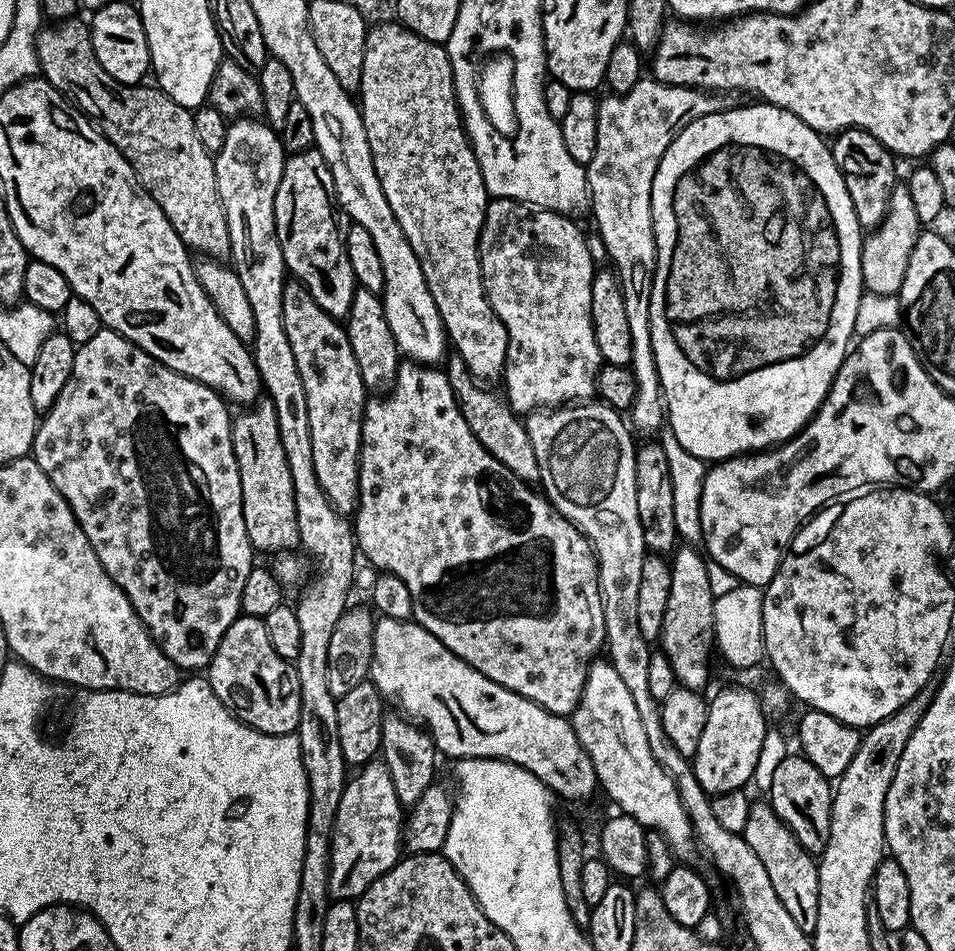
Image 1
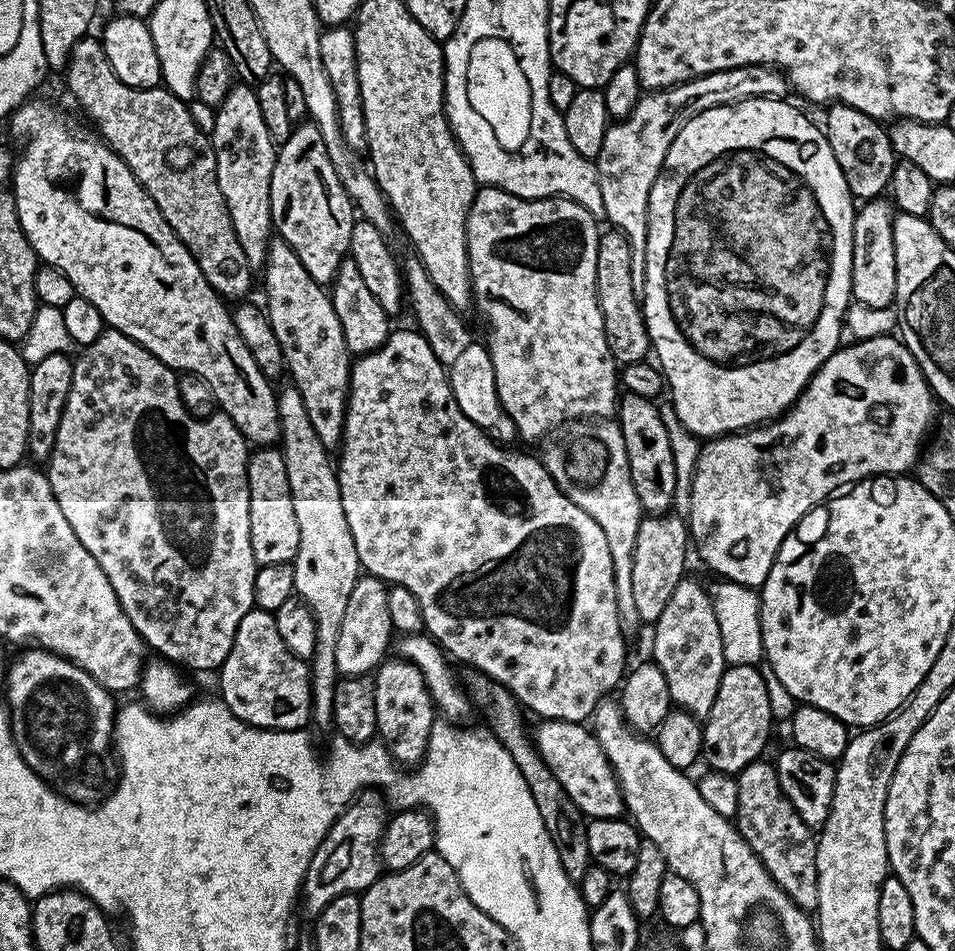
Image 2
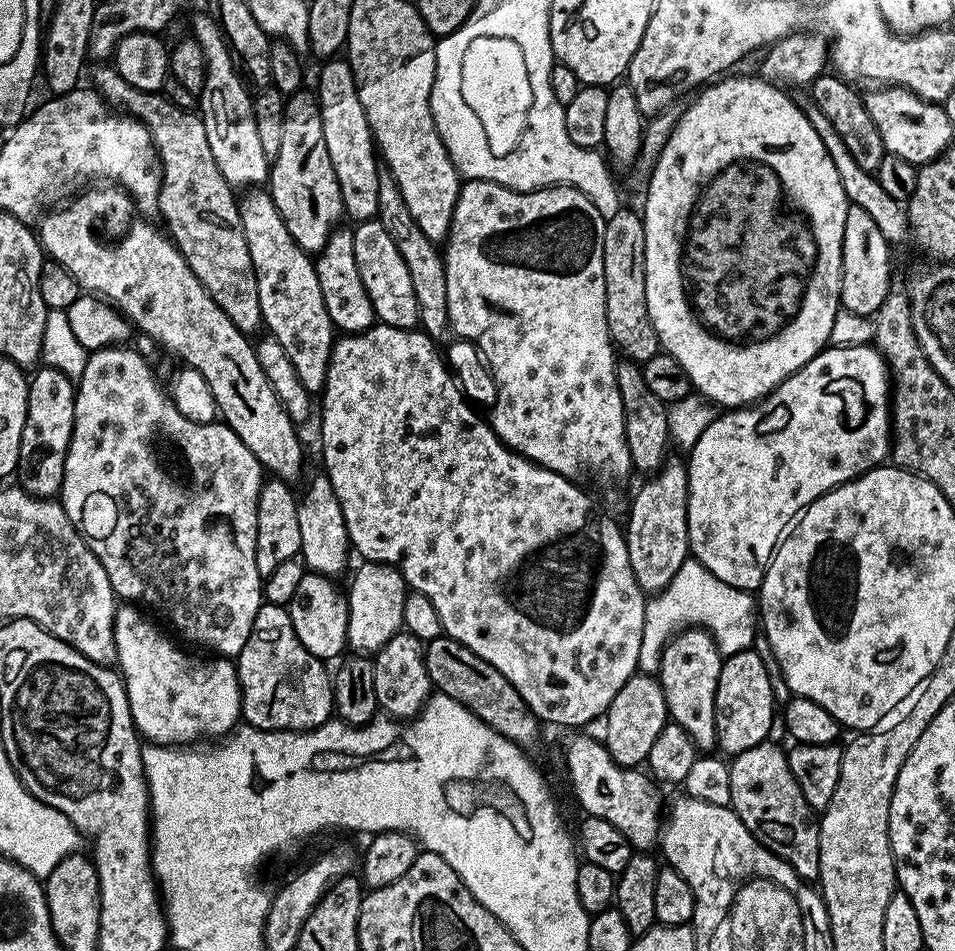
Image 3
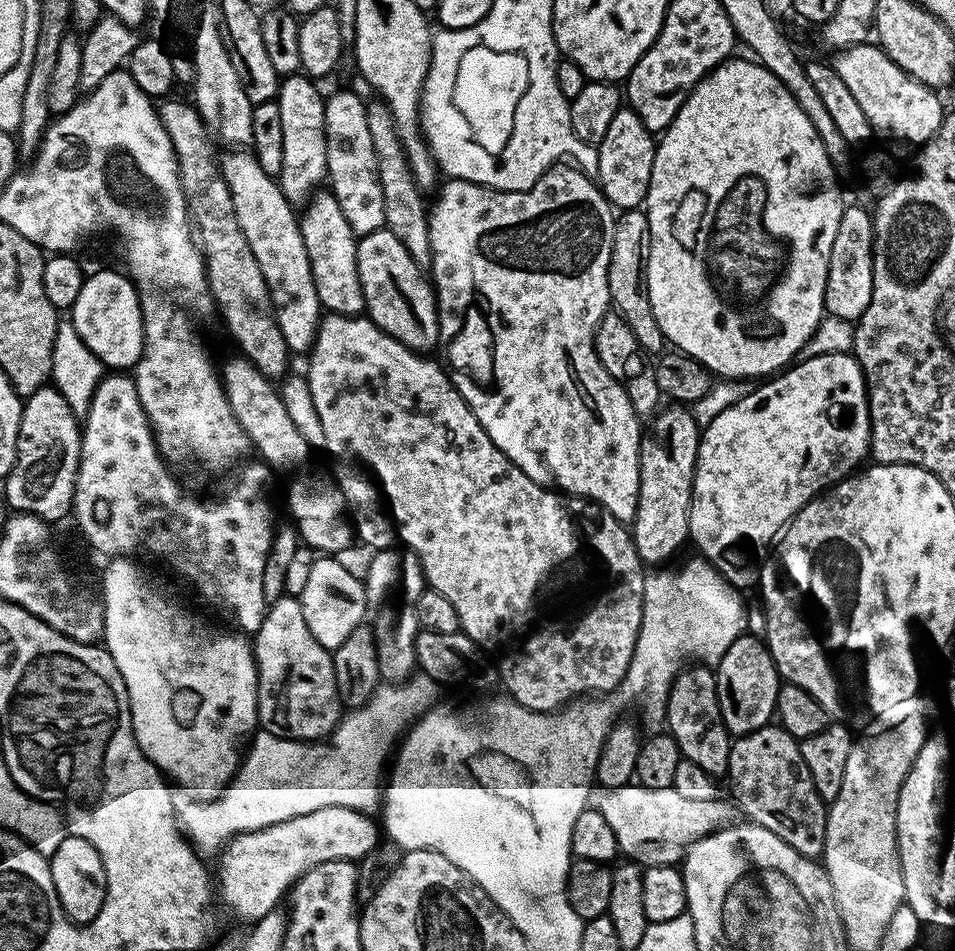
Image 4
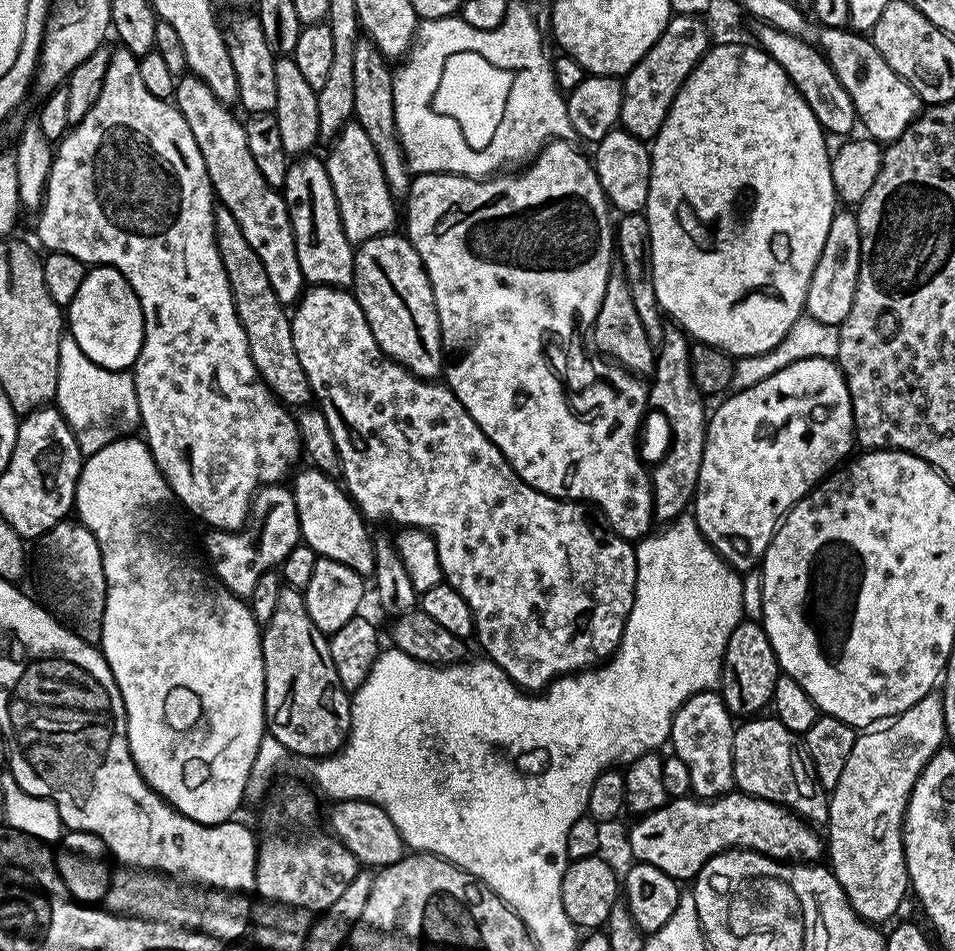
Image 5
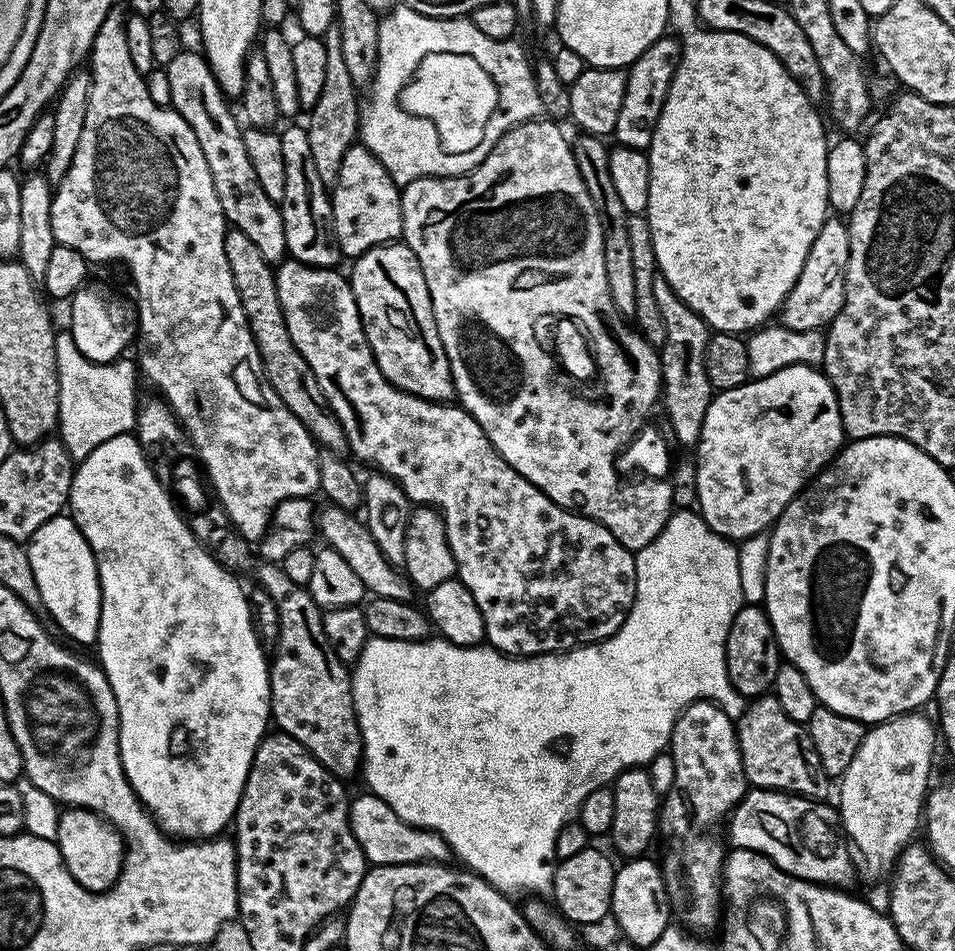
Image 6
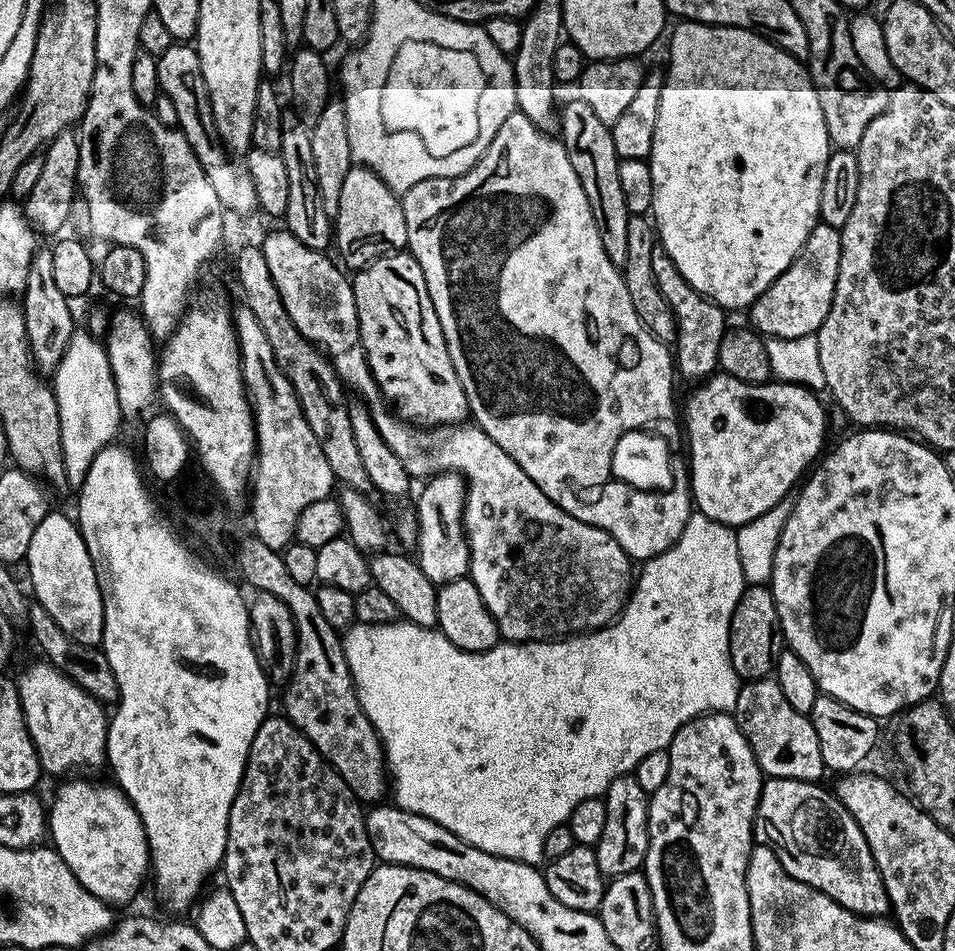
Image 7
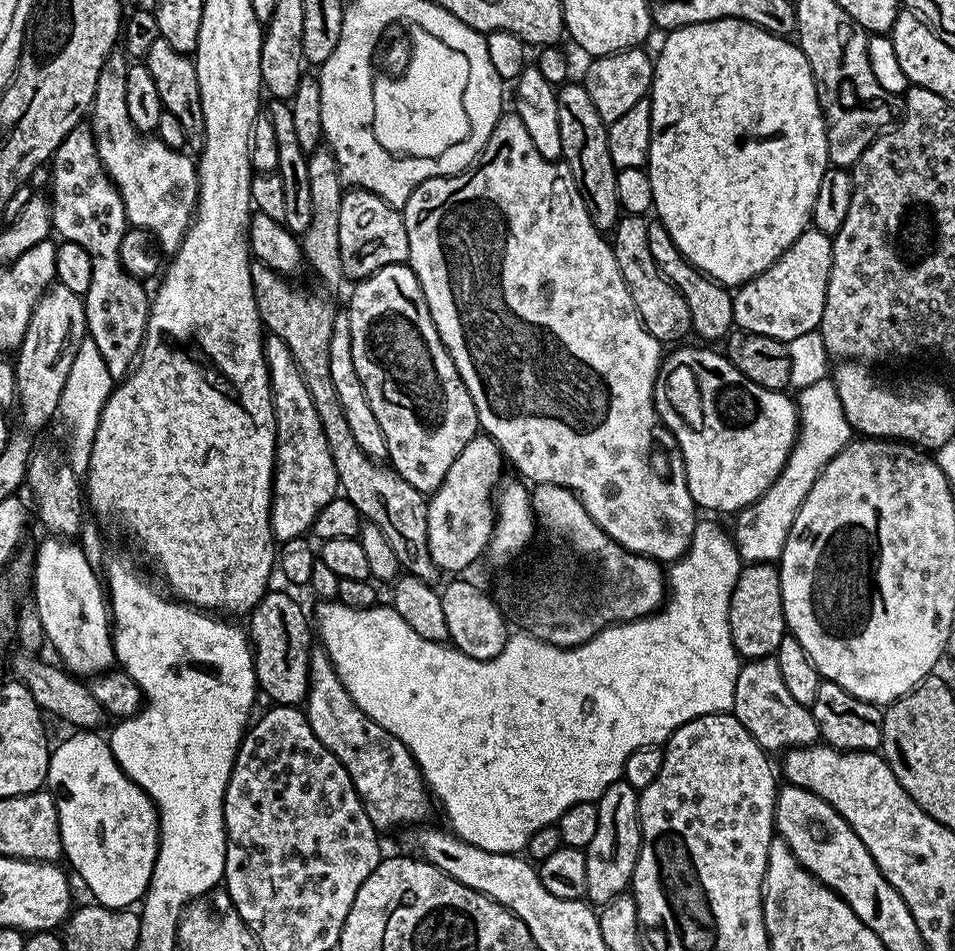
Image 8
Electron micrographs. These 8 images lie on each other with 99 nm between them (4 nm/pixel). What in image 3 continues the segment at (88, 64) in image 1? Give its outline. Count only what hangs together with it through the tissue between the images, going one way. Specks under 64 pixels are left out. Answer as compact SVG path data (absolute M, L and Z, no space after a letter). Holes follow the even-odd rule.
M96 66L90 84L109 105L119 106L127 115L135 116L148 127L161 167L158 212L164 215L163 227L167 235L210 298L218 302L222 314L226 314L240 332L259 333L264 319L258 302L258 278L242 230L238 196L226 178L222 178L218 162L214 162L203 120L195 111L187 112L171 104L160 92L140 92L131 88L112 66Z

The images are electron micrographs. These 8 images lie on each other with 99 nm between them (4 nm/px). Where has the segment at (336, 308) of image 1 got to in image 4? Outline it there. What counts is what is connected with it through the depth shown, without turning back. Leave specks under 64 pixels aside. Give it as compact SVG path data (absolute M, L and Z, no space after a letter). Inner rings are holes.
M303 74L285 76L276 93L276 105L282 113L282 170L278 183L282 194L294 206L300 206L325 183L326 134L324 133L325 93L316 89L317 81ZM321 183L321 184L320 184Z

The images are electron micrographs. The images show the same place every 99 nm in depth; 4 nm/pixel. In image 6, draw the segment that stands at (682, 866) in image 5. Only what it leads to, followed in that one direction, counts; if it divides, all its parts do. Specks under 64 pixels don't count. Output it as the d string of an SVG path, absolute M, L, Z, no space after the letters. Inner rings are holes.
M749 787L726 821L726 840L732 848L761 852L786 874L808 880L811 884L848 890L856 880L856 872L858 876L853 849L840 826L840 813L824 800L795 796L793 792Z

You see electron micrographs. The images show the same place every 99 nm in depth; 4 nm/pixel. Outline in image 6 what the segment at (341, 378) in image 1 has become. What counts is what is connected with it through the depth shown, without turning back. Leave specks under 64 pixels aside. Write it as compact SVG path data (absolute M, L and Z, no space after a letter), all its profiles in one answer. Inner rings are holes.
M182 50L178 58L166 66L166 71L170 78L170 107L190 126L190 130L194 130L194 138L198 138L198 146L202 146L206 166L210 166L210 174L214 178L218 202L222 202L225 221L235 231L246 234L270 266L279 265L288 250L280 205L266 198L255 176L254 166L250 166L250 158L242 142L241 121L235 111L232 113L228 109L229 101L218 86L208 61L199 51Z

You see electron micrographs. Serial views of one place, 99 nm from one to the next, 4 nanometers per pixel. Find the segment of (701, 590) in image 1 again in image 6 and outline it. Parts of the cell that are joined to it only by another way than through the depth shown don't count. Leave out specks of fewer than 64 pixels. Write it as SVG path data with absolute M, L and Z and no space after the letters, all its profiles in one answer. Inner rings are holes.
M698 700L685 708L676 718L672 731L670 751L674 758L674 786L663 797L660 806L658 832L668 839L669 852L662 859L662 871L668 902L672 906L675 919L689 933L708 934L717 931L722 916L722 869L726 855L726 844L716 831L721 831L730 813L740 804L740 799L748 793L749 782L742 766L742 754L736 741L736 726L717 704Z

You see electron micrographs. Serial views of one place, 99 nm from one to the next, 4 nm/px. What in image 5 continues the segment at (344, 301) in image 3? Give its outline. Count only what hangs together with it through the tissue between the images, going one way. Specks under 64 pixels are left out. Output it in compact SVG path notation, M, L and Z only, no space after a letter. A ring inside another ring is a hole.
M301 154L295 157L286 170L286 182L282 189L282 195L288 207L290 222L294 230L294 246L298 250L298 266L302 266L305 281L312 286L325 284L331 288L351 289L356 254L353 244L348 241L342 230L342 218L338 210L338 202L334 198L334 186L330 182L327 163L321 157L319 160L316 154Z

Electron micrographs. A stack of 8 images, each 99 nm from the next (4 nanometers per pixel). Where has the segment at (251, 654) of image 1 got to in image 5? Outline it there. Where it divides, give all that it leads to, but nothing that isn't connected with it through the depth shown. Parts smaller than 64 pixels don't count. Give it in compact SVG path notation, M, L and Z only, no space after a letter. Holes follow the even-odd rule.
M281 587L278 606L262 632L260 642L264 655L264 723L267 731L289 752L307 758L333 756L344 746L352 730L352 705L350 693L344 689L330 658L328 636L318 626L304 605L303 591Z

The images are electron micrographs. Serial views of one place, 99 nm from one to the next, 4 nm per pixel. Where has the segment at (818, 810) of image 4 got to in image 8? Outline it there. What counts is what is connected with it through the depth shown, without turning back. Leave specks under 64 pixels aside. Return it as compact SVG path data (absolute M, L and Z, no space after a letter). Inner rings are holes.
M775 655L741 663L738 682L734 686L734 706L731 713L738 718L738 722L742 722L742 726L746 726L750 738L754 738L754 742L758 742L758 746L769 754L775 754L775 752L780 754L789 748L807 748L808 745L820 740L818 722L814 722L811 707L797 702L790 695L790 690L782 679L782 669L778 667Z

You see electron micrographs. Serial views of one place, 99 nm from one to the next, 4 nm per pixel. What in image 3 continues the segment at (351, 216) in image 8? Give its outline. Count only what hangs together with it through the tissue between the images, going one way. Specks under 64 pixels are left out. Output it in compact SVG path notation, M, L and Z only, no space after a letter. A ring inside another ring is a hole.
M328 58L323 61L324 64L320 68L320 77L316 80L316 88L314 87L314 95L320 101L320 113L322 114L322 134L326 134L326 150L330 150L330 166L334 166L334 174L338 178L338 190L342 194L342 202L344 203L344 211L349 217L353 216L353 221L363 222L373 219L378 210L378 174L381 165L378 163L378 153L376 151L376 141L372 139L372 131L370 130L370 122L366 118L366 110L362 110L362 102L358 99L358 86L356 79L352 73L351 66L348 65L347 59L344 58Z

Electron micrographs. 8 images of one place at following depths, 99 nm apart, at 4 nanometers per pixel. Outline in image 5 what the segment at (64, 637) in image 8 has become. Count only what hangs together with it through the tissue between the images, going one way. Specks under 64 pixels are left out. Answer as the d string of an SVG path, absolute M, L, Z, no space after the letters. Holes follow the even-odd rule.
M65 518L44 533L44 564L48 567L49 578L52 579L52 592L56 595L56 604L61 612L59 615L87 644L99 645L106 606L106 578L102 554L88 527L79 522L71 524L70 521L71 519Z

